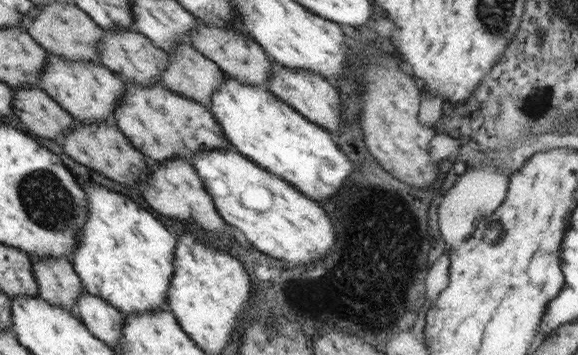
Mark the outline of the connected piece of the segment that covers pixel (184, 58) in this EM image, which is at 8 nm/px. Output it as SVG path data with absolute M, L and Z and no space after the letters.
M188 40L182 41L171 55L172 64L164 73L163 84L211 109L211 97L223 84L225 73Z

